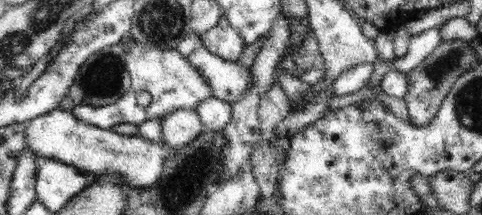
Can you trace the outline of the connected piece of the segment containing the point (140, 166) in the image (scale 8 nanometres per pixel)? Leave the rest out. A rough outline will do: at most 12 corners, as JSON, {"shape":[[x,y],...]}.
{"shape":[[61,108],[27,122],[25,147],[88,176],[157,183],[175,151]]}

